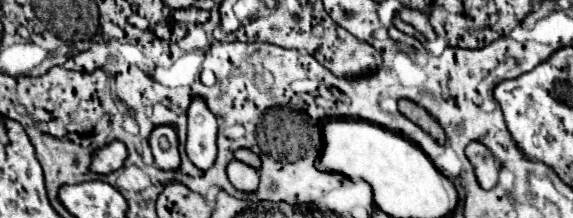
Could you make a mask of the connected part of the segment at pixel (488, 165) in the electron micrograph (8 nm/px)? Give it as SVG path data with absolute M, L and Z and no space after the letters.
M472 142L466 146L466 156L474 166L478 184L484 190L490 190L498 184L498 172L500 172L500 164L496 162L496 158L492 156L492 152L488 152L488 148L484 148L484 144L480 142Z

